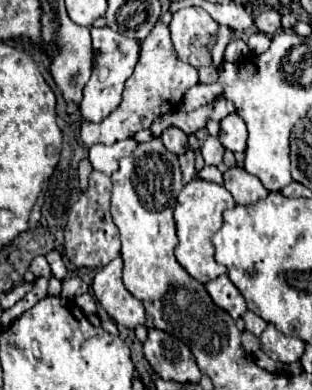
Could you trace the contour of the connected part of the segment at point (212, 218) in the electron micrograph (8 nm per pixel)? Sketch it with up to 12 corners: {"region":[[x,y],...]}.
{"region":[[193,179],[177,197],[175,257],[201,283],[227,273],[211,235],[235,201]]}

